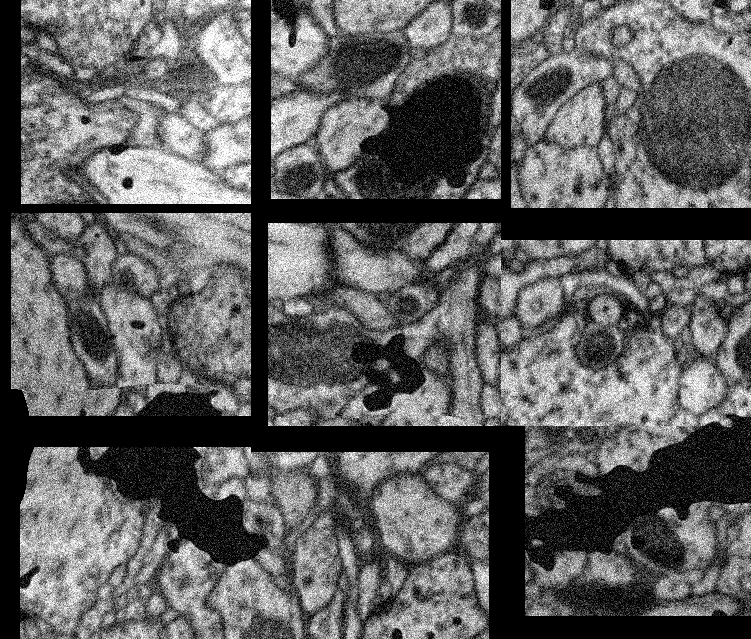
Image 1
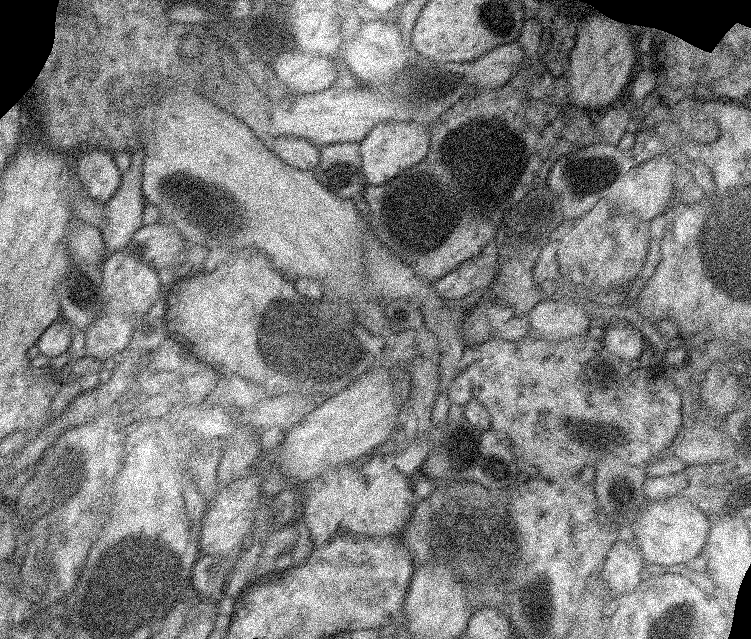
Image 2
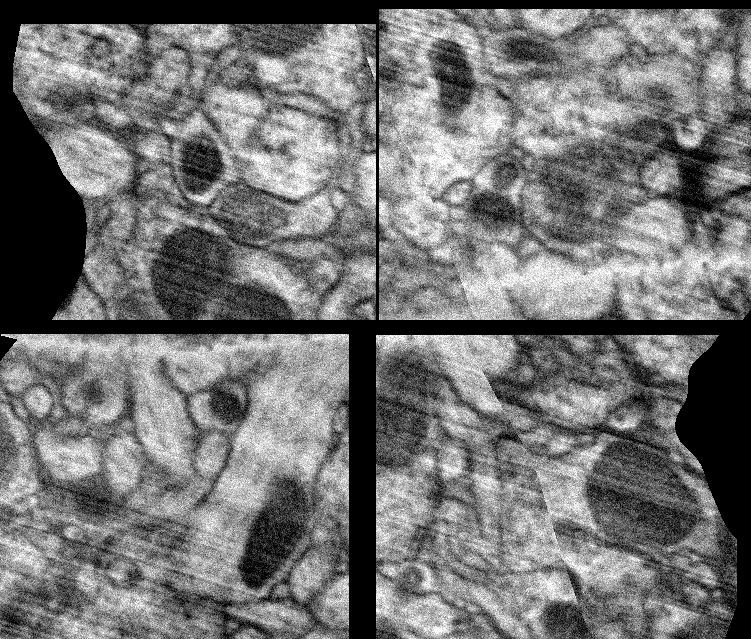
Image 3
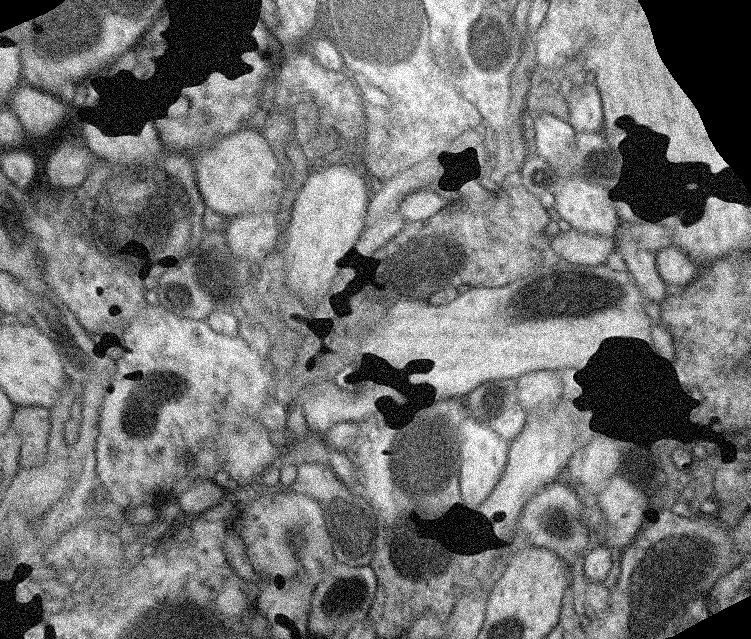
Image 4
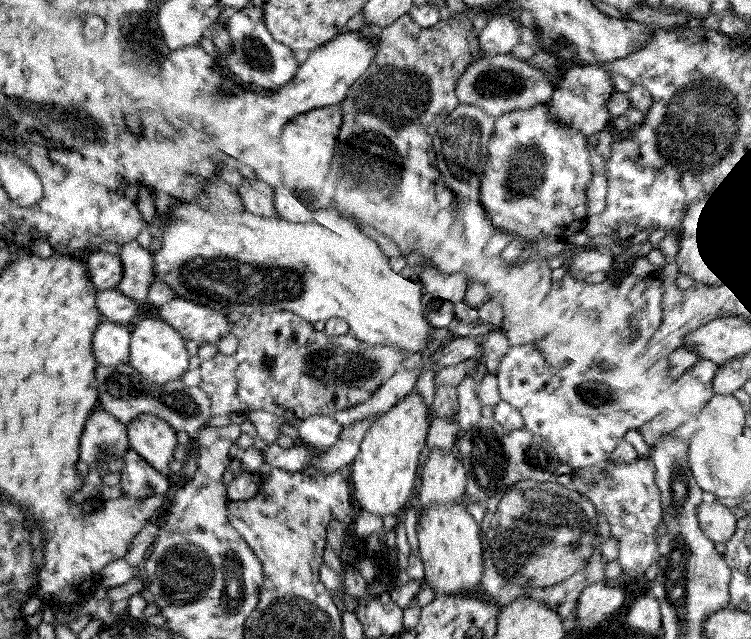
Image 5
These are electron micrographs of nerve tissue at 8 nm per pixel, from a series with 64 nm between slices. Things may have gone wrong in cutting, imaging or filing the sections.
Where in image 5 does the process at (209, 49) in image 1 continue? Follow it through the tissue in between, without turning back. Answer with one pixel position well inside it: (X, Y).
(182, 19)

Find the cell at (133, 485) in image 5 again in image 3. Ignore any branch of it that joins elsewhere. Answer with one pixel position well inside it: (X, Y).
(488, 635)

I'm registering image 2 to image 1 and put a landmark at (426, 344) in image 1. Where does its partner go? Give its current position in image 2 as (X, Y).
(401, 352)

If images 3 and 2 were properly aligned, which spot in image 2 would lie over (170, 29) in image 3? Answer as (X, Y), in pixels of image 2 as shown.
(739, 130)

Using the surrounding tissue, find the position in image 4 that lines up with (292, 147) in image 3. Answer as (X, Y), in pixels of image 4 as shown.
(280, 538)

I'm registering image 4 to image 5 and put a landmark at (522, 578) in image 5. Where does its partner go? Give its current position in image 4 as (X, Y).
(146, 175)

